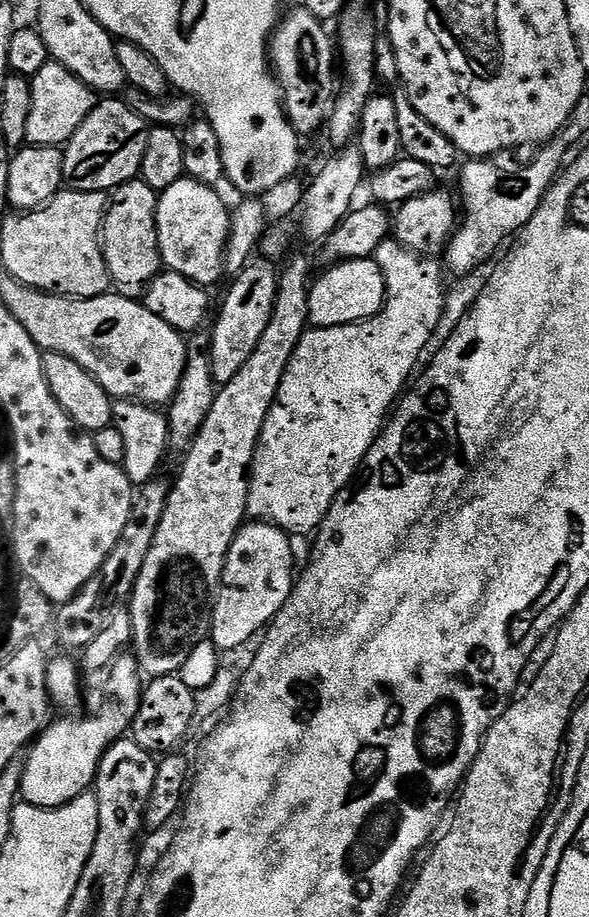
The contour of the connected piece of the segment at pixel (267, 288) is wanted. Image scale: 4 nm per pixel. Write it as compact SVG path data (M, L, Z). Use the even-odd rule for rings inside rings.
M245 267L235 277L232 293L216 320L216 329L210 332L212 337L212 377L217 385L223 386L246 366L246 358L254 354L254 346L258 346L266 326L270 323L270 314L274 310L274 298L280 281L277 269Z

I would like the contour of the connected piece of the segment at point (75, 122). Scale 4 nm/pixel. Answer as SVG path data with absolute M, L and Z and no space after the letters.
M49 62L38 70L36 76L31 77L32 105L30 106L30 118L26 126L28 135L27 143L32 146L51 148L53 146L63 146L68 143L68 139L86 122L86 118L98 103L97 93L93 92L77 78L66 70L66 66Z

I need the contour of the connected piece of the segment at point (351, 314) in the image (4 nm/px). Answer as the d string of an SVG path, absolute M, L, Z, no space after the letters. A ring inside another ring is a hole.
M375 259L345 260L342 264L321 271L321 276L315 277L314 283L308 289L308 322L314 328L328 328L332 324L357 324L359 320L368 320L384 309L386 289L384 275Z

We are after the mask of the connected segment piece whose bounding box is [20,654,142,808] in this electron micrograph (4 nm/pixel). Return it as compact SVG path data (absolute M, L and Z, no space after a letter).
M121 654L110 666L116 670L116 692L120 692L120 705L128 704L128 708L124 708L124 712L105 712L100 708L98 714L89 720L68 716L65 720L54 721L52 725L49 723L27 753L29 756L20 783L23 803L39 808L60 808L89 791L96 779L96 767L99 765L98 758L102 757L102 750L115 744L131 729L132 719L135 718L132 714L132 700L140 700L142 691L135 655Z

